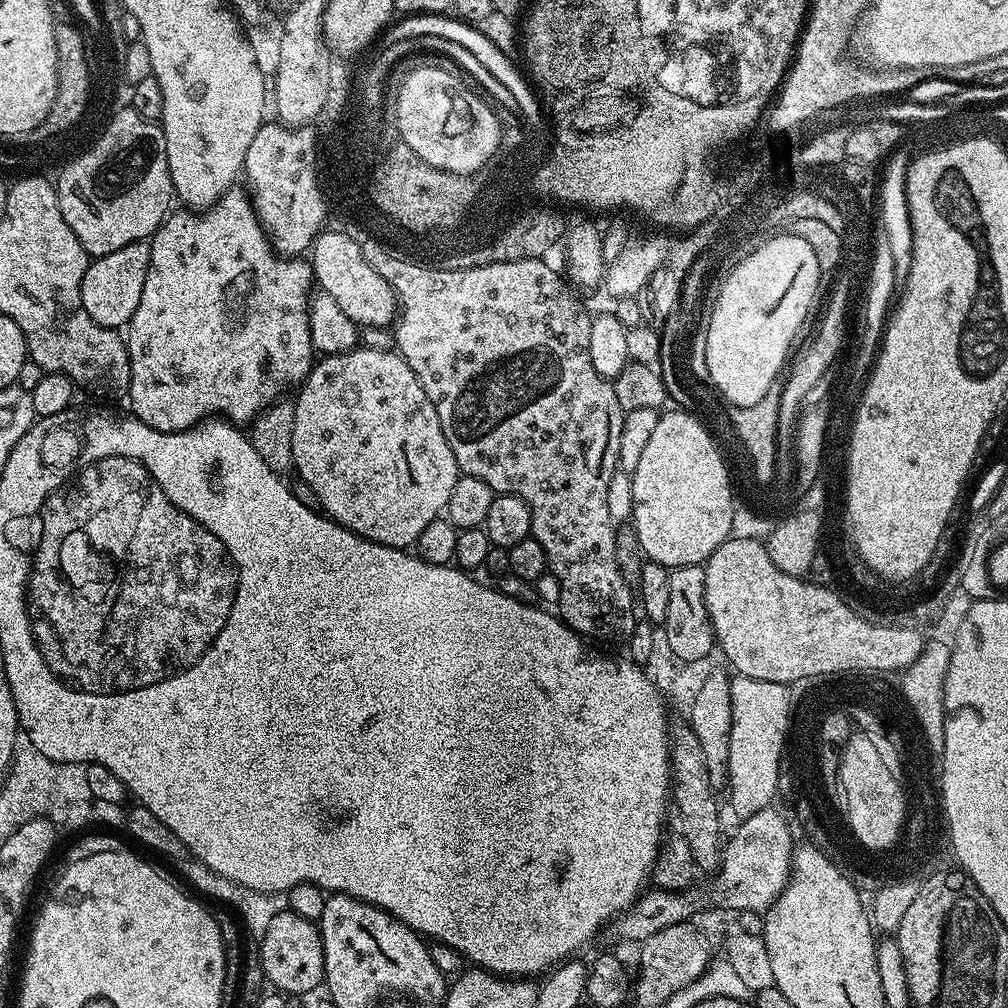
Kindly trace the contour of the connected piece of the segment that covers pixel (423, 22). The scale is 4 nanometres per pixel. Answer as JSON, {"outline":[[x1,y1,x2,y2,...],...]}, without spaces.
{"outline":[[443,13,410,14,400,20,402,21,395,21,385,29,384,34,389,41,401,42,419,36,437,36,462,45,462,47,472,53,472,56,474,56,474,58,476,58,476,60,482,64,496,80,499,80,500,83,502,83,502,86,510,91,516,102,519,119,524,123,537,124,540,113,536,98,537,93,529,84,527,77,522,72,521,74,518,72,512,62,514,60,509,55,501,52,496,44,483,34,479,27,471,25,467,21,463,21,457,17]]}

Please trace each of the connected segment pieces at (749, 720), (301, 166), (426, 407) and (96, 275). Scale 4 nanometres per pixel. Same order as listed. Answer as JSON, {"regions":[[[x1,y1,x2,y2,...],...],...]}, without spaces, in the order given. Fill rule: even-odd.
{"regions":[[[739,674,731,679,731,732,726,782,728,787,730,786,730,804,739,819,753,816,759,810,769,807,776,796,776,787,780,788,782,784,776,774,776,757,785,719,793,716,794,712,788,708,788,698,784,689,777,688,777,685,778,682,762,682,761,679]],[[283,123,261,124,250,150,246,150,243,175,248,176,246,188,251,193,256,214,264,225,272,247,285,258,307,253,324,228,320,193,312,182,312,154,318,136,308,126,285,126]],[[357,346,351,348,348,352,339,352,333,356,324,356,323,358,317,359,314,367,309,370,304,383,299,385,298,393,299,392,300,397,295,397,294,400,296,409,294,410,294,458,292,459,292,462,295,475,298,474,304,479,305,486,316,495,317,502,315,501,315,503,319,505,319,507,323,509,331,519,335,520,336,523,341,524,341,526,348,528,354,534,358,534,362,538,366,538,375,544,385,544,391,548,403,548,405,550,411,549,418,540,419,535,422,534,422,530,426,529,426,526,429,526,430,522,434,522,435,519,442,516,447,504,450,502,451,495,454,492,454,486,462,475,458,462,454,458,454,450,450,450,450,442,446,442,446,434,442,434,442,422,438,422,438,410,434,410,434,402,430,402,430,398,426,398,426,390,422,390,422,382,418,382,414,370,410,370,410,366,405,362,403,356,395,350,387,352,386,350,376,350,365,346]],[[139,240,130,246,122,246,122,250,114,250,114,254,97,256,91,261,82,278,82,306,86,306,86,314,107,328,123,329,128,319,138,310,138,302,142,302,142,286,146,286,146,270,150,270,151,243]]]}

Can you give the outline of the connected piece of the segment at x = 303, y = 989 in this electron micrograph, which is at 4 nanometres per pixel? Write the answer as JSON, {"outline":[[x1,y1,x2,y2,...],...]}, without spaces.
{"outline":[[287,910,275,914,268,921,264,936,258,940,260,946,260,961,258,967,264,973,264,979,269,985,272,984,277,993,288,996,307,997,307,992,312,992,316,987,324,984,324,947,320,937,320,929,313,921,302,918,298,914]]}

